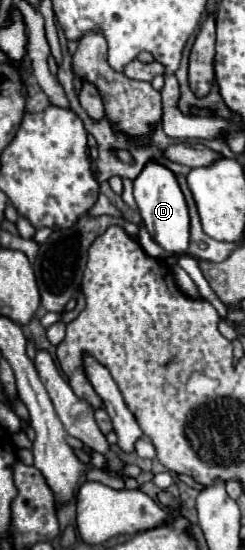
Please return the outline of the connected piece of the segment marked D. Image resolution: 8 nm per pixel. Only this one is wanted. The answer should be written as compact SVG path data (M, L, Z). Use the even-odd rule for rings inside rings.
M148 163L144 171L134 181L134 199L138 203L138 211L142 215L142 223L152 235L152 239L168 253L188 253L188 237L190 237L190 219L184 195L178 187L174 173L158 163Z

